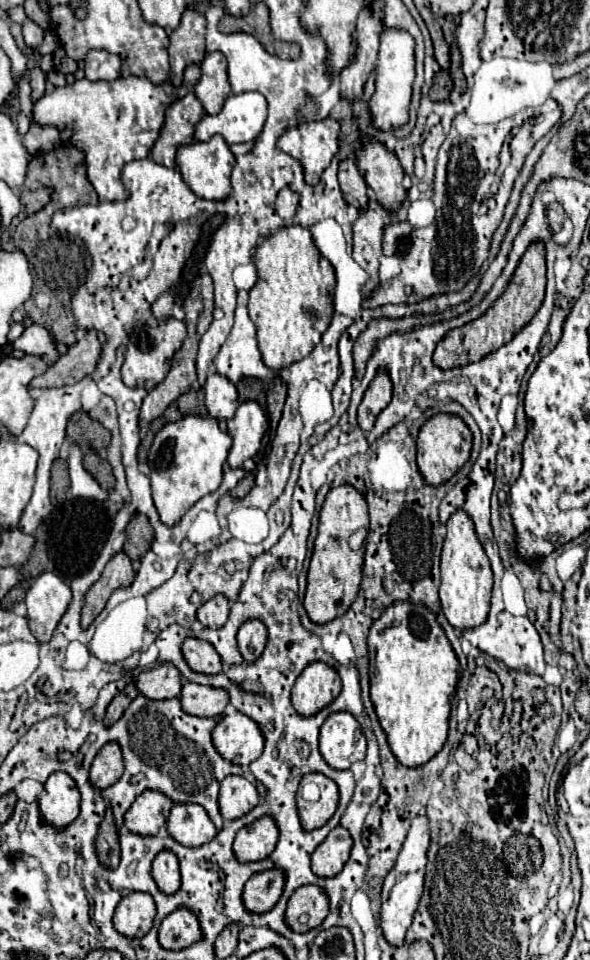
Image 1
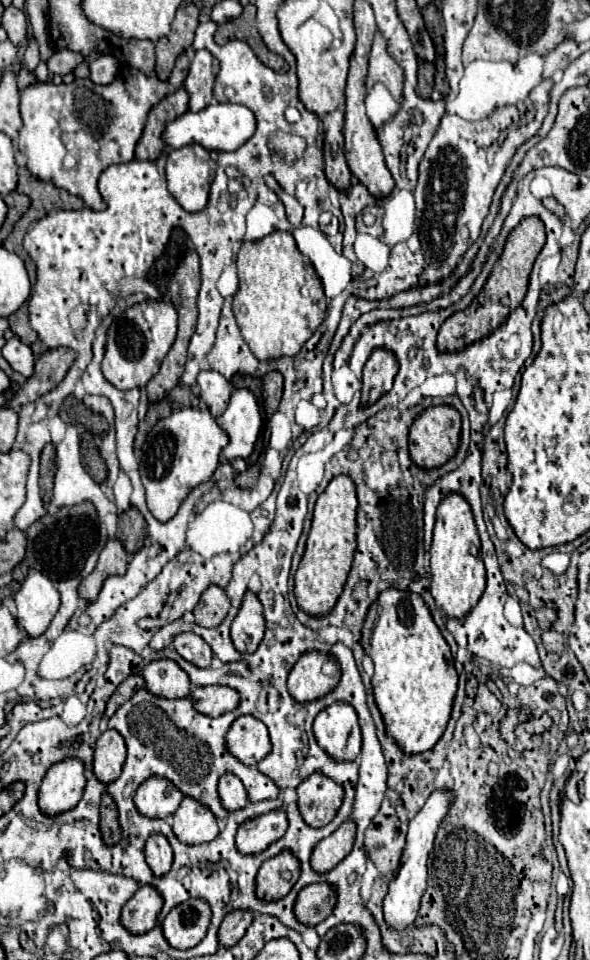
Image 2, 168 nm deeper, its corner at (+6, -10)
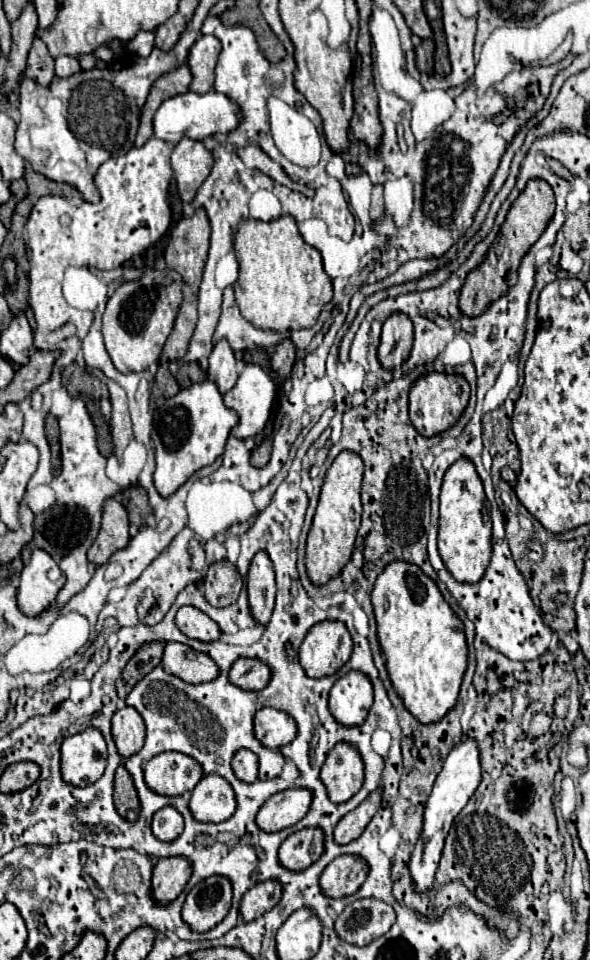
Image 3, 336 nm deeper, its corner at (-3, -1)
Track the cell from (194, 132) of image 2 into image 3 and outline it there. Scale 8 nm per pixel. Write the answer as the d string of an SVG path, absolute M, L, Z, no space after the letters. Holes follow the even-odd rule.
M208 91L204 95L198 93L184 93L176 95L160 105L154 117L154 137L164 139L168 143L178 143L182 137L190 139L206 139L216 133L232 133L238 129L242 123L242 109L238 103L234 103L230 97L218 93L218 91Z

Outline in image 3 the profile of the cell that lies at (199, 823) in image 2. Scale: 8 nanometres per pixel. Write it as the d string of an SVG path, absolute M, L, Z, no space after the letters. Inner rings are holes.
M204 775L194 787L188 807L200 823L222 823L236 811L234 791L220 775Z

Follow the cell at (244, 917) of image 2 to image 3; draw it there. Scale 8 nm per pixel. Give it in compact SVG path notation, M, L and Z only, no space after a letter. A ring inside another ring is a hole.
M276 881L258 883L240 901L240 917L244 921L254 921L268 913L282 897L282 887Z

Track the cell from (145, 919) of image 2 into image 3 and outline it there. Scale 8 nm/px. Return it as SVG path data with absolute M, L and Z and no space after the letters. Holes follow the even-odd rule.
M184 857L160 859L152 871L152 899L160 905L172 903L190 879L190 867Z

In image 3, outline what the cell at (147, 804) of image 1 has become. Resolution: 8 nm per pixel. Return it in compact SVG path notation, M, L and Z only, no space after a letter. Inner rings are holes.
M174 751L152 757L144 769L144 781L150 791L166 797L180 797L192 791L202 779L200 765L188 755Z

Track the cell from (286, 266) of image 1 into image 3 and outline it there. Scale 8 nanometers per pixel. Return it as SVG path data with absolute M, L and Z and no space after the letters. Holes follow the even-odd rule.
M290 215L268 223L246 219L234 239L234 251L240 263L234 295L246 321L276 333L310 329L318 321L322 307L332 299L332 281L324 273L320 253L302 239Z

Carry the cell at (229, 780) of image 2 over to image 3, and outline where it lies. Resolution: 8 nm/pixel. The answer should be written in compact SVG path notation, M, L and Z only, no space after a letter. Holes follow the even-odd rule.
M240 749L232 759L234 775L244 783L254 783L258 779L258 759L252 751Z

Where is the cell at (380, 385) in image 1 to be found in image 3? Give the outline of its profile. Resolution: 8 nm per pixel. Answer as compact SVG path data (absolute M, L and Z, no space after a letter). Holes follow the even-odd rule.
M392 315L382 327L378 359L384 369L396 371L404 365L412 349L412 321L406 315Z

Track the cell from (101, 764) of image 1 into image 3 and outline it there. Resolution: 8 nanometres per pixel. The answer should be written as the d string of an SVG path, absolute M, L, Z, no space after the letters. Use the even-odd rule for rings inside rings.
M122 705L112 717L112 737L118 753L128 759L138 753L144 745L146 727L136 709Z

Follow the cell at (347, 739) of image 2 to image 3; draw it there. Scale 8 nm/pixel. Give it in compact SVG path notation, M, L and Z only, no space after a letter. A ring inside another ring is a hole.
M350 671L330 689L328 707L340 725L360 727L366 721L372 701L374 697L368 677L358 671Z

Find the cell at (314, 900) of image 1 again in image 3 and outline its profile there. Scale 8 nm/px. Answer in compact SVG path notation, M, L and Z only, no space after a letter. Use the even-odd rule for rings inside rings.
M356 855L336 857L320 875L320 889L330 899L354 895L364 883L368 865Z

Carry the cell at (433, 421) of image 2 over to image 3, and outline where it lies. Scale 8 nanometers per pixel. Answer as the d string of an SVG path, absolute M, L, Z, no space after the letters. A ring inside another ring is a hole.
M430 373L418 379L410 391L410 421L422 437L434 437L456 425L460 415L464 413L470 397L470 387L460 375L444 375Z

